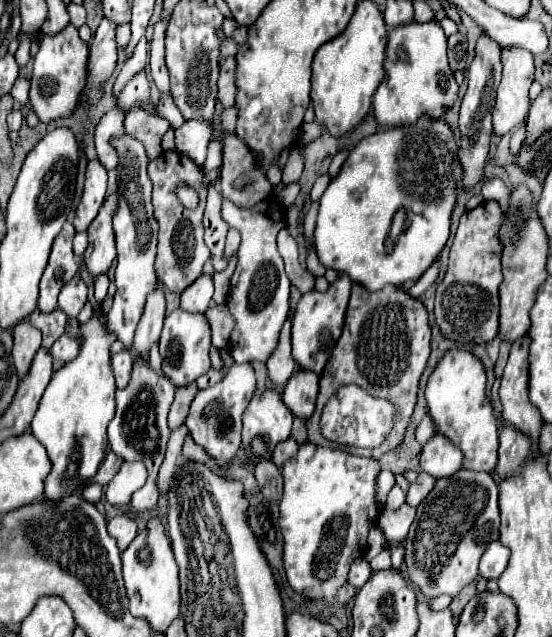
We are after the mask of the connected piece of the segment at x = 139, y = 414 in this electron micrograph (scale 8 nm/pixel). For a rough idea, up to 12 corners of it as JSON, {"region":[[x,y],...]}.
{"region":[[134,359],[116,391],[108,441],[116,455],[142,461],[148,481],[132,495],[136,512],[158,501],[156,475],[176,387]]}

